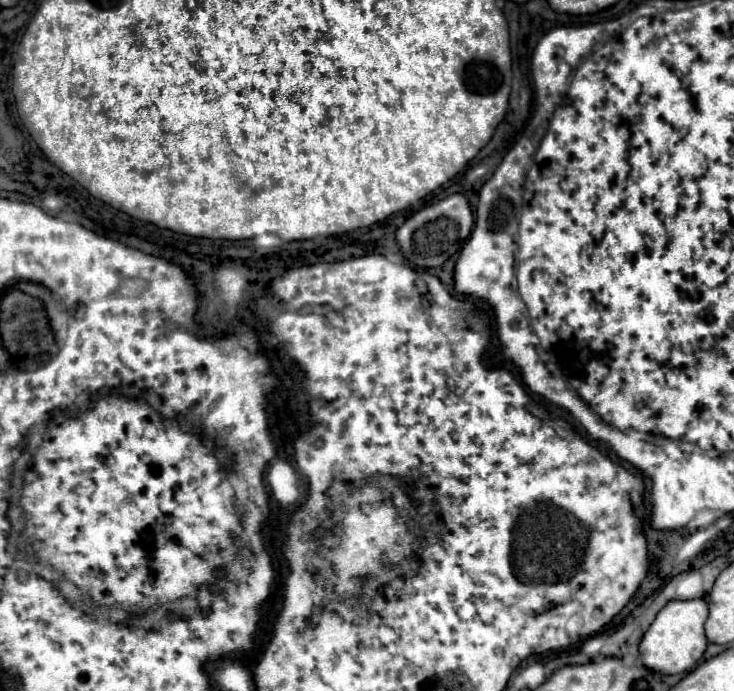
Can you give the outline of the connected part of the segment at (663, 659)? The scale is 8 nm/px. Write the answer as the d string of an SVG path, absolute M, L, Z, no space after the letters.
M689 599L689 601L671 601L667 603L655 617L653 625L645 633L645 639L639 645L641 663L661 675L675 675L689 671L697 665L707 649L707 637L703 625L707 621L707 603L705 599Z

